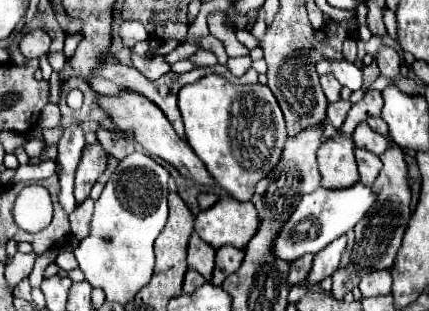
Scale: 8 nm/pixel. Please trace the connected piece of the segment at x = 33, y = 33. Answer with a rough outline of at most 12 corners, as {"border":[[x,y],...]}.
{"border":[[29,29],[19,43],[27,59],[49,51],[47,31]]}

